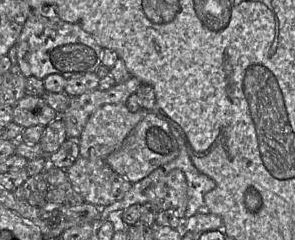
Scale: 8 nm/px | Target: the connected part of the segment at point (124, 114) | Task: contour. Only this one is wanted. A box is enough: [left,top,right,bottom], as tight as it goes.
[78,104,149,158]

